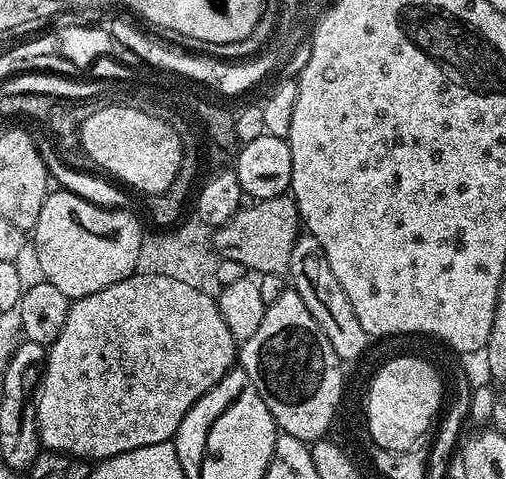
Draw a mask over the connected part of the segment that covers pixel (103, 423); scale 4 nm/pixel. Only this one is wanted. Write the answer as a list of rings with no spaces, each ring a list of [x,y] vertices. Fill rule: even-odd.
[[[136,271],[126,276],[121,282],[105,290],[97,290],[97,294],[82,296],[81,299],[72,303],[69,318],[65,318],[65,330],[61,330],[61,334],[49,346],[47,366],[43,369],[43,379],[37,389],[37,399],[33,404],[39,430],[39,443],[44,449],[53,452],[65,452],[72,458],[86,458],[88,461],[98,462],[108,460],[109,457],[117,454],[125,454],[129,450],[137,450],[141,446],[168,442],[174,437],[189,409],[209,389],[217,386],[217,382],[221,382],[221,378],[225,378],[225,374],[236,367],[236,364],[237,341],[229,332],[229,326],[225,326],[225,318],[221,318],[219,301],[214,295],[210,296],[203,288],[194,288],[185,282],[177,282],[177,278]]]

